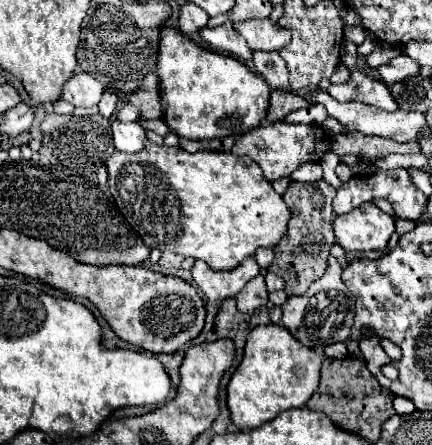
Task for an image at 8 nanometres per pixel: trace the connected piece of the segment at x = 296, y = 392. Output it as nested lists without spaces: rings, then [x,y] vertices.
[[[256,326],[248,334],[244,358],[226,388],[232,424],[238,428],[258,428],[284,410],[302,408],[318,388],[320,362],[322,356],[316,350],[298,344],[284,326]]]

